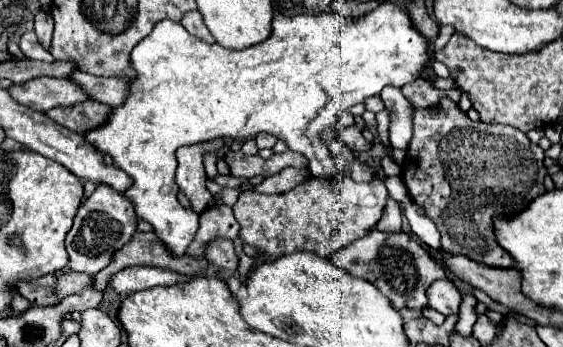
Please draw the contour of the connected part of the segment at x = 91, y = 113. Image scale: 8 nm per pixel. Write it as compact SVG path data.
M87 100L83 104L69 106L69 108L53 108L47 112L47 116L51 120L55 120L57 124L61 124L77 134L87 134L89 130L103 126L107 122L109 114L111 114L111 106L105 106L95 100Z

